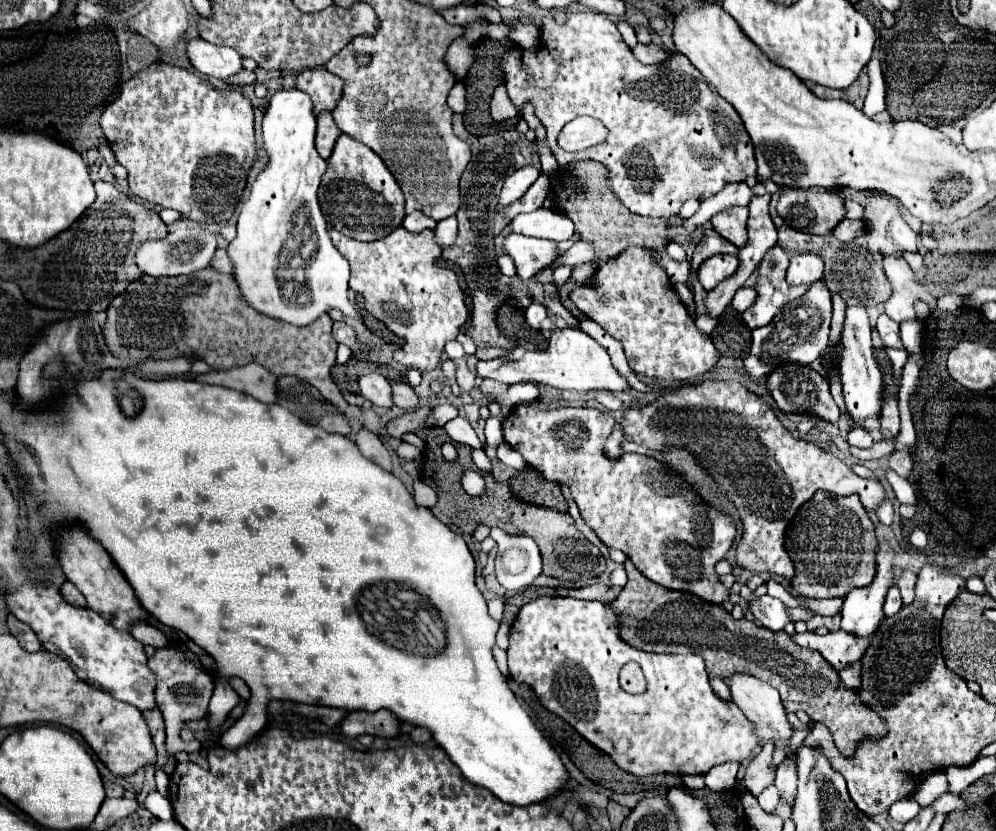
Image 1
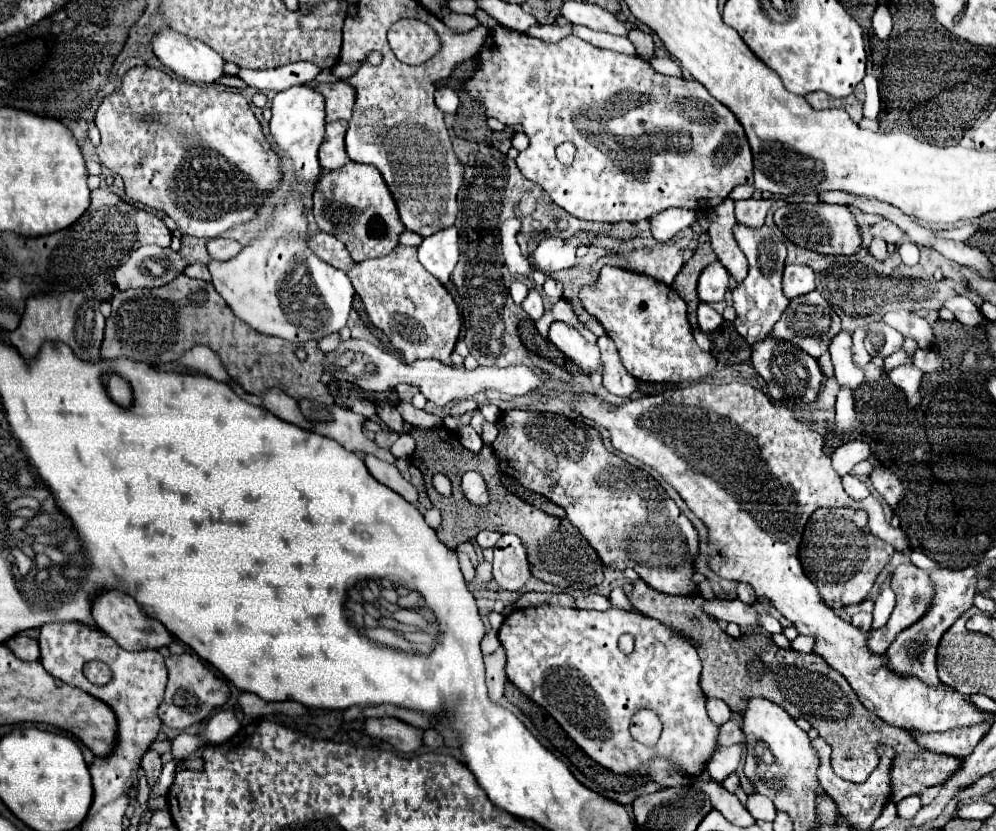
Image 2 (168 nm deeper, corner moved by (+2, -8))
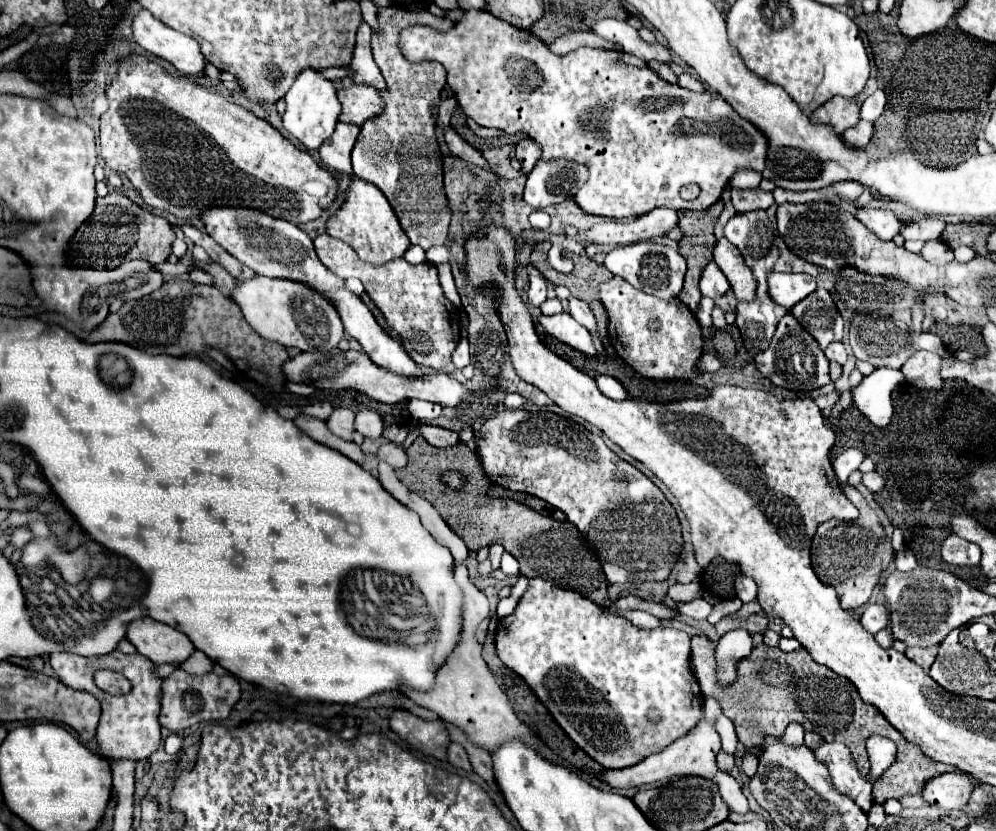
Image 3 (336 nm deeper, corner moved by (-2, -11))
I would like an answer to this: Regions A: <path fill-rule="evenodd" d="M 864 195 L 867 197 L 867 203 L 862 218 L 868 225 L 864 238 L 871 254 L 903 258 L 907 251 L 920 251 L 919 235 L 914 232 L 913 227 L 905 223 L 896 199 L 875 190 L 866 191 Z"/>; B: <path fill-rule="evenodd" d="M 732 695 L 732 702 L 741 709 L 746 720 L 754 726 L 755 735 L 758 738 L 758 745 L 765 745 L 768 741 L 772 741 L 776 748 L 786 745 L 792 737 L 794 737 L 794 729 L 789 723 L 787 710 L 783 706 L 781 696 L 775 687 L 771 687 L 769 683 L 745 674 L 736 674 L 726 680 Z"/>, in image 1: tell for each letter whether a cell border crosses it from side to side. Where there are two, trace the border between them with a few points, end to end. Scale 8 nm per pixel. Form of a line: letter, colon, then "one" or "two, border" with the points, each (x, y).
A: one
B: one

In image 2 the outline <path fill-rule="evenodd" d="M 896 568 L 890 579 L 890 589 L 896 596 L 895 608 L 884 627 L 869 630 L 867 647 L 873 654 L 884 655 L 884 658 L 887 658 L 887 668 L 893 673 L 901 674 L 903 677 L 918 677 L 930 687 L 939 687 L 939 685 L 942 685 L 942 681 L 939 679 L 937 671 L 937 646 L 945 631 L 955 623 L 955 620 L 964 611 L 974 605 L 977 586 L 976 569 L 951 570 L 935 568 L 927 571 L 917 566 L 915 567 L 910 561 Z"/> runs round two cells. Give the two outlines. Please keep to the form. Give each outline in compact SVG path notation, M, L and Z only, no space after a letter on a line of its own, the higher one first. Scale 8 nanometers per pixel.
M910 561L896 568L890 579L890 589L896 596L895 608L884 627L872 629L868 632L867 647L873 654L884 655L885 650L891 646L895 637L920 619L926 613L929 604L931 604L932 586L928 571L915 567Z
M935 568L928 571L928 576L932 586L931 604L920 619L895 637L891 646L885 650L884 658L887 658L887 668L893 673L901 674L903 677L918 677L930 687L939 687L942 681L937 671L937 646L945 631L964 611L974 605L977 577L975 568L961 570Z

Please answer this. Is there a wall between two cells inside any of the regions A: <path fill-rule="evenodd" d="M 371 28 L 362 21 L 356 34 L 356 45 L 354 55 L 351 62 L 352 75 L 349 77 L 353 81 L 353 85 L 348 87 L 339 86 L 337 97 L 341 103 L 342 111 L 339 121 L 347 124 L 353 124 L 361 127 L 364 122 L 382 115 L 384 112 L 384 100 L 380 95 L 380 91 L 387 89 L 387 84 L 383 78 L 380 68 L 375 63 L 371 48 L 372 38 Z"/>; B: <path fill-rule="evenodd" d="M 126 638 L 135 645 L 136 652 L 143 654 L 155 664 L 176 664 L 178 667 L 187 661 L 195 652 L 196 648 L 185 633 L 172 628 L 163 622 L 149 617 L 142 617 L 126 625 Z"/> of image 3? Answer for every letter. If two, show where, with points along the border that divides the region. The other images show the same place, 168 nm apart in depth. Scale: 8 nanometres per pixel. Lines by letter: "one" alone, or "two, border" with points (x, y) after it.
A: two, border (353, 83), (371, 85), (379, 91)
B: one

